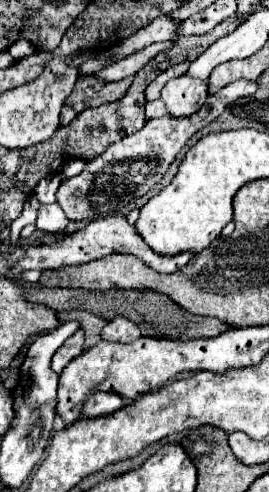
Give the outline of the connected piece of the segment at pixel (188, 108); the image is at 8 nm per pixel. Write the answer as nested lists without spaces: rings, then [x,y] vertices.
[[[183,74],[163,86],[161,98],[171,116],[191,116],[207,100],[207,84]]]

